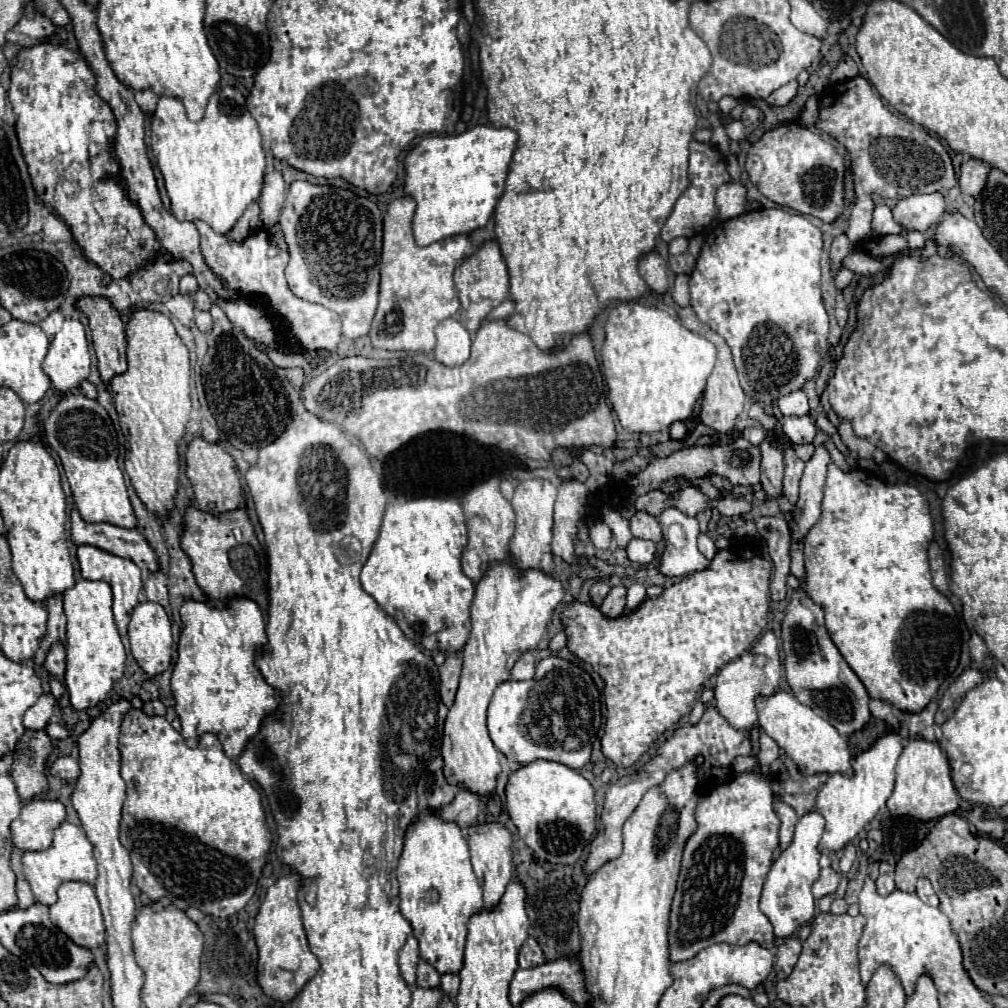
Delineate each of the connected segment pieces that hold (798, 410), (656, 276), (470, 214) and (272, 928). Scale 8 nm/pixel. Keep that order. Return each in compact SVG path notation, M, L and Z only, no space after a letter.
M796 390L788 396L782 396L778 400L778 408L784 416L802 416L802 414L810 414L810 408L808 408L808 398L802 390Z
M656 252L646 254L640 264L640 276L650 286L652 292L664 294L668 290L668 274L666 274L666 260L660 258Z
M474 126L458 136L426 136L406 154L404 192L416 202L412 228L418 246L486 226L504 192L516 140L518 136L510 128Z
M288 874L268 888L252 928L258 946L258 984L266 996L278 1002L290 1002L320 968L318 958L310 952L300 918L300 906L296 900L300 882L300 876Z

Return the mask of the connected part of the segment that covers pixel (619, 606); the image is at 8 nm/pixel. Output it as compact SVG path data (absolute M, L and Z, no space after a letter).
M612 586L610 594L602 600L602 614L610 616L610 618L616 618L624 612L626 608L626 588L624 586Z

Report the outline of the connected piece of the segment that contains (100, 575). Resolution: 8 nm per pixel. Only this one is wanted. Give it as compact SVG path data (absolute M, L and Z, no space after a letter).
M80 546L78 548L78 564L80 564L82 578L86 578L86 580L104 580L104 582L110 584L112 594L114 594L114 608L112 608L114 610L114 620L116 620L116 626L118 626L120 636L124 638L126 636L128 622L130 622L130 612L140 602L140 590L142 590L140 568L132 560L114 556L114 554L104 552L104 550L96 548L96 546Z

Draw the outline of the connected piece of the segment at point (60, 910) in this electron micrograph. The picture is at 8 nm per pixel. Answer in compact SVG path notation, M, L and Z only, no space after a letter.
M64 882L58 888L58 902L50 906L50 920L78 946L82 948L98 948L104 944L106 932L104 932L104 922L98 906L98 898L94 894L94 888L84 882Z

